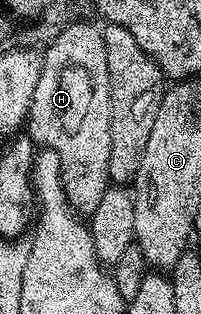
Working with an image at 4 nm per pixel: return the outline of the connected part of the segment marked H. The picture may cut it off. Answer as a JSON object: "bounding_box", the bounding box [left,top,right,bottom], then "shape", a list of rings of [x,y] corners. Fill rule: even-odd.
{"bounding_box":[26,21,110,215],"shape":[[[75,21],[65,25],[63,31],[43,50],[44,66],[42,75],[38,75],[38,87],[34,87],[34,99],[30,103],[26,133],[37,146],[58,151],[66,199],[77,213],[91,215],[98,207],[102,195],[106,195],[110,187],[110,71],[106,63],[106,43],[101,26],[91,25],[88,21]]]}

